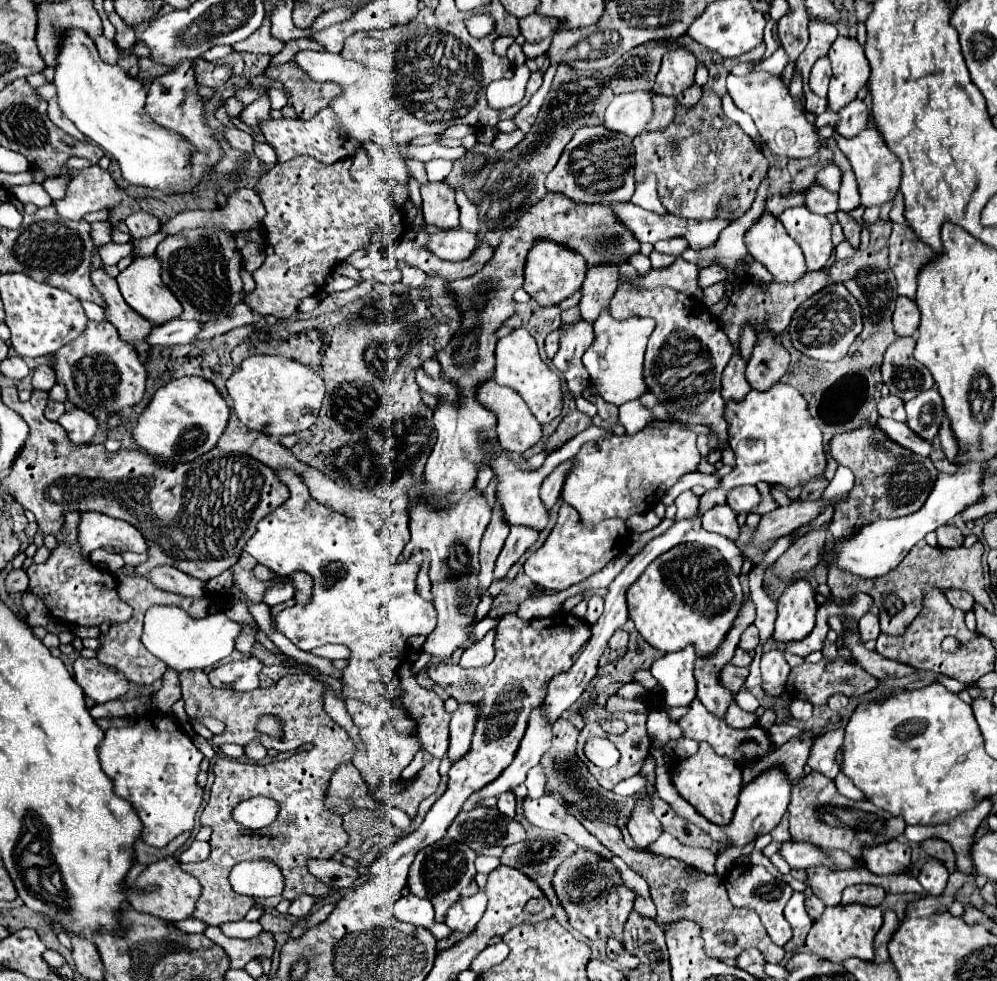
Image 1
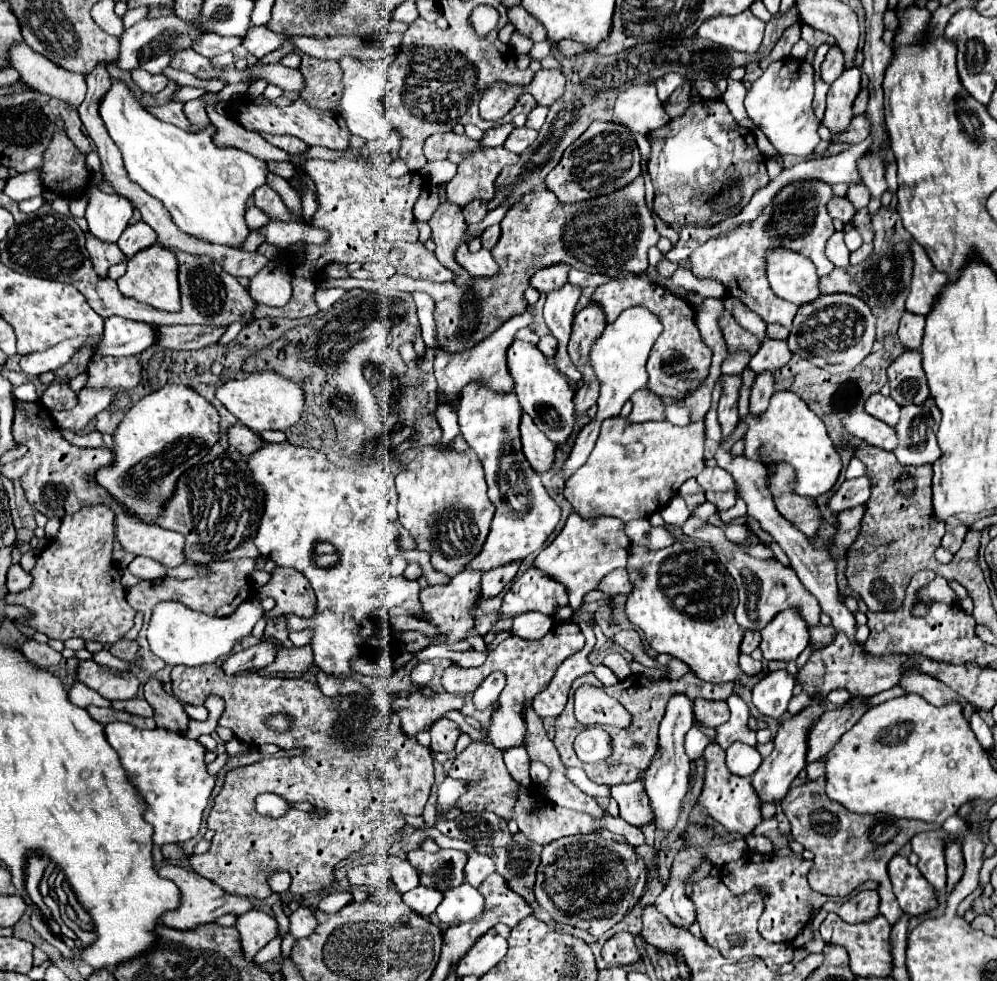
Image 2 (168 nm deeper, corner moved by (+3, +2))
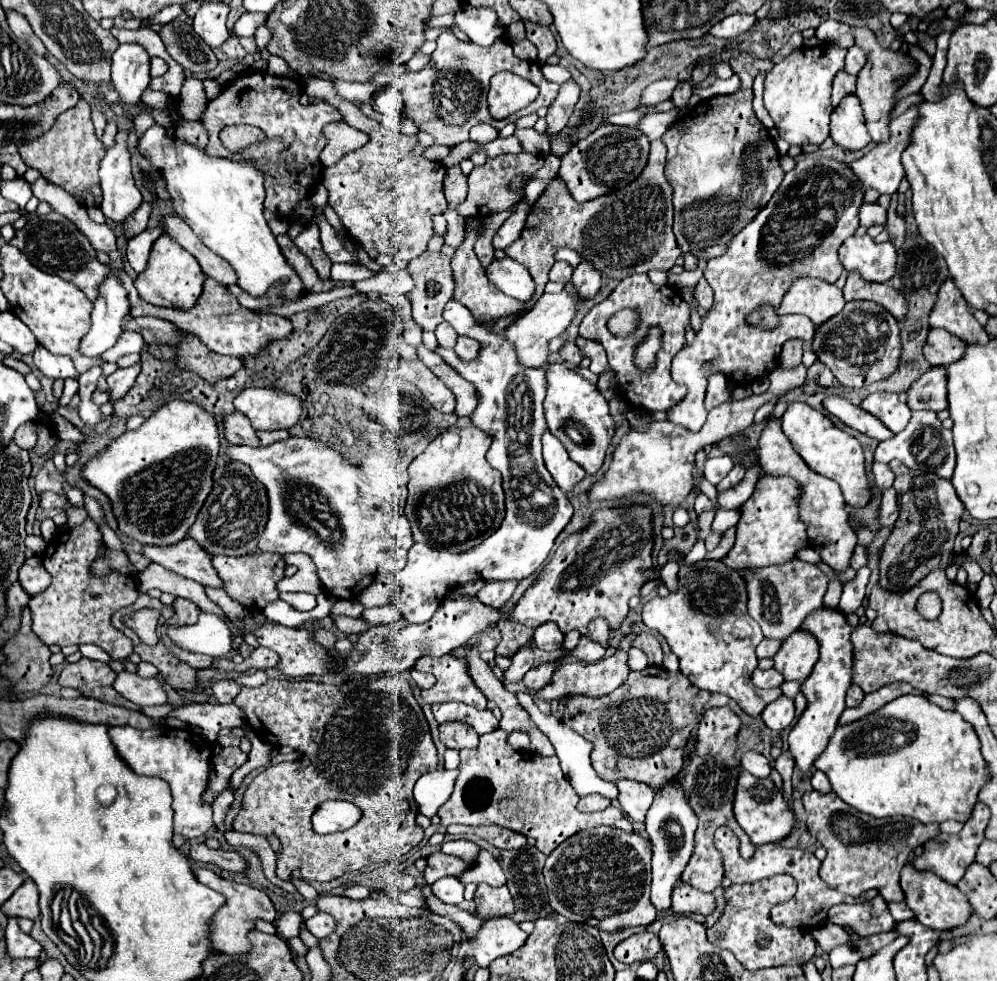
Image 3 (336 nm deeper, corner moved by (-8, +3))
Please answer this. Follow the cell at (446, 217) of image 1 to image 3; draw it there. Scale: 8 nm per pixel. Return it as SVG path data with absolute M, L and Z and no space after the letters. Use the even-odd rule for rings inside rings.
M466 225L466 237L464 241L458 245L454 257L452 257L452 271L456 277L456 289L454 289L454 299L460 301L462 305L466 305L474 317L478 317L484 323L492 323L498 317L506 317L506 315L514 315L514 313L522 313L524 311L524 303L516 301L514 297L508 297L504 293L500 293L498 289L494 289L494 285L486 279L484 267L480 265L476 253L474 253L474 243L476 243L476 231L474 227Z

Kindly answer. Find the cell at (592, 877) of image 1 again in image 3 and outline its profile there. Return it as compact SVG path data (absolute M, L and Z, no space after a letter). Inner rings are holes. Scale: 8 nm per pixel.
M596 827L568 837L546 859L544 877L550 907L568 921L618 933L636 925L650 925L656 909L650 901L650 841L636 833Z

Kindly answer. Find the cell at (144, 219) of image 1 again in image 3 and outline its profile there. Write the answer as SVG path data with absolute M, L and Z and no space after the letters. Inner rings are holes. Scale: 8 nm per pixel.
M156 227L156 229L144 229L140 235L132 237L128 241L128 263L130 267L140 273L146 269L146 263L148 263L148 255L150 255L150 249L152 249L152 243L162 235L162 229Z

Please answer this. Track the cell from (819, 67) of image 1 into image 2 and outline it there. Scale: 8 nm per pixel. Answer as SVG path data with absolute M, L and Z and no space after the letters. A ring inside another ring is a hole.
M833 46L829 50L823 66L821 66L821 76L823 76L823 80L827 84L831 84L833 80L837 80L841 76L841 70L845 70L845 66L843 66L843 54L841 54L841 50L837 46Z

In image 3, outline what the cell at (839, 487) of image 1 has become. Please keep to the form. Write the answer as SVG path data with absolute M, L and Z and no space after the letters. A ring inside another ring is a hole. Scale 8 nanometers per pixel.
M912 411L912 419L906 425L906 429L896 433L890 441L878 443L876 447L874 463L890 463L892 459L902 461L910 469L932 469L936 475L950 479L956 463L952 433L944 429L944 435L942 435L942 421L934 411Z

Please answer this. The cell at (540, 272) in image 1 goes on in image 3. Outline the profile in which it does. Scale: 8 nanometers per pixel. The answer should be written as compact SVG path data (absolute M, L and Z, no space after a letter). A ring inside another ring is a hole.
M556 261L554 267L550 269L550 281L558 281L558 283L568 283L572 277L572 267L566 261Z

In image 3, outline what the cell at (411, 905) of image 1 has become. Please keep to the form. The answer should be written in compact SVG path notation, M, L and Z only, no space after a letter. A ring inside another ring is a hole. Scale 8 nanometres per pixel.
M442 877L436 883L432 883L432 893L442 901L450 905L462 905L464 903L464 883L456 877Z

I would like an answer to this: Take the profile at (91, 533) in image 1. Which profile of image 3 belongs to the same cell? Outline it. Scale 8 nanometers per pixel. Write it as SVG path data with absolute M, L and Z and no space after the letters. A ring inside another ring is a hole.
M186 537L174 545L142 545L142 555L150 561L210 587L222 587L212 569L210 555L192 539Z

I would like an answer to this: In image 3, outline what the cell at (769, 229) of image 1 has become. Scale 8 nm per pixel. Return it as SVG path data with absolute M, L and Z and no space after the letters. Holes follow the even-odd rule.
M798 277L784 295L778 313L802 313L810 317L814 325L820 325L820 321L840 313L844 303L842 289L834 283L816 277Z

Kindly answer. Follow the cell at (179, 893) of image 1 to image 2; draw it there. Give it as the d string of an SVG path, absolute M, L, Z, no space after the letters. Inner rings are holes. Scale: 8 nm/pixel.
M169 864L169 866L159 868L159 874L161 874L163 878L173 880L173 882L177 884L177 888L181 890L181 894L183 894L183 898L181 898L183 904L181 904L177 910L167 912L167 914L161 918L161 922L163 922L165 926L169 926L169 928L175 928L175 930L193 930L193 928L197 928L197 926L215 922L215 920L217 920L219 916L223 916L223 914L241 916L241 914L253 910L253 904L251 904L249 898L245 898L245 896L233 896L233 894L221 890L217 884L209 882L207 878L203 878L203 876L199 876L197 872L187 870L187 868L183 868L183 866L173 866L173 864Z

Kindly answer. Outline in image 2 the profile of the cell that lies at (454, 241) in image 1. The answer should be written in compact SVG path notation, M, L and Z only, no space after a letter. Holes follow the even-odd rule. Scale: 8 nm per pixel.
M461 244L457 250L457 262L473 276L473 278L493 278L499 274L499 264L491 256L489 250L479 250L471 252L467 244Z

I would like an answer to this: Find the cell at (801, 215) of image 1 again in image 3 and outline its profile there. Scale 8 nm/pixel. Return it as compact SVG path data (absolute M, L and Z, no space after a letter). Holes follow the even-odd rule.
M808 157L796 163L792 171L786 173L780 189L772 195L768 205L740 231L732 237L732 241L726 245L726 253L714 259L708 259L704 269L704 279L710 283L714 291L714 305L708 311L708 317L702 321L700 331L696 333L696 339L690 347L684 347L674 359L672 359L672 379L676 383L684 383L688 387L686 397L670 407L666 411L668 421L678 423L690 431L698 431L706 421L704 411L704 393L706 393L706 381L710 373L702 373L700 365L704 361L712 361L712 371L722 371L728 379L732 377L736 383L744 383L750 379L758 379L768 375L772 369L778 367L778 357L782 343L790 337L800 337L804 341L812 339L814 323L808 317L801 314L780 315L776 329L764 331L758 325L750 325L746 317L760 309L760 305L772 305L778 309L784 293L788 291L790 283L800 275L820 277L828 283L836 283L836 279L842 275L844 267L838 259L838 247L844 243L848 235L852 235L858 227L856 211L862 205L864 189L860 181L856 181L856 175L848 169L848 165L828 159L828 157Z

